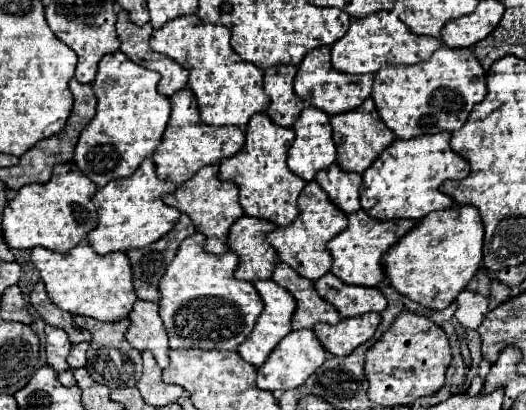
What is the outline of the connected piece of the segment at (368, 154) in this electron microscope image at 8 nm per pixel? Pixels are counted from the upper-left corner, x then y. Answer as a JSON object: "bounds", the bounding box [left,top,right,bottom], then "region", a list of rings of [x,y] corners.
{"bounds":[330,99,396,173],"region":[[[366,99],[362,107],[358,107],[356,111],[330,117],[330,125],[332,125],[332,139],[338,153],[336,163],[340,169],[352,173],[364,173],[372,165],[372,161],[396,139],[396,135],[392,135],[392,131],[382,123],[382,119],[378,119],[372,99]]]}

